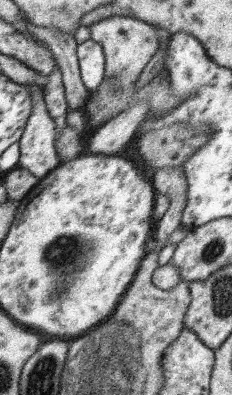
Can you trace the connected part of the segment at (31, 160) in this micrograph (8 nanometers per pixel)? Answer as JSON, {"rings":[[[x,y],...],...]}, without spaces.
{"rings":[[[29,82],[26,87],[31,92],[33,109],[18,142],[20,159],[17,166],[42,179],[61,163],[54,145],[57,126],[47,110],[43,86]]]}

